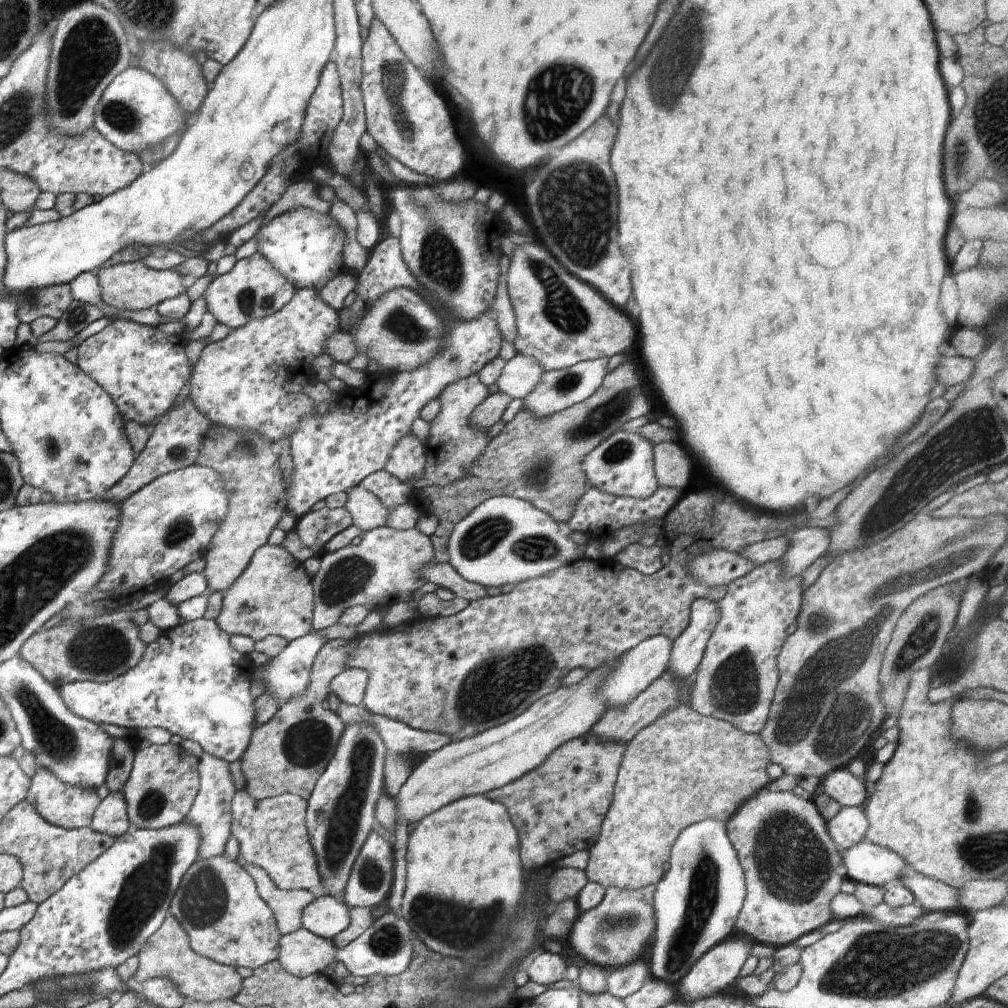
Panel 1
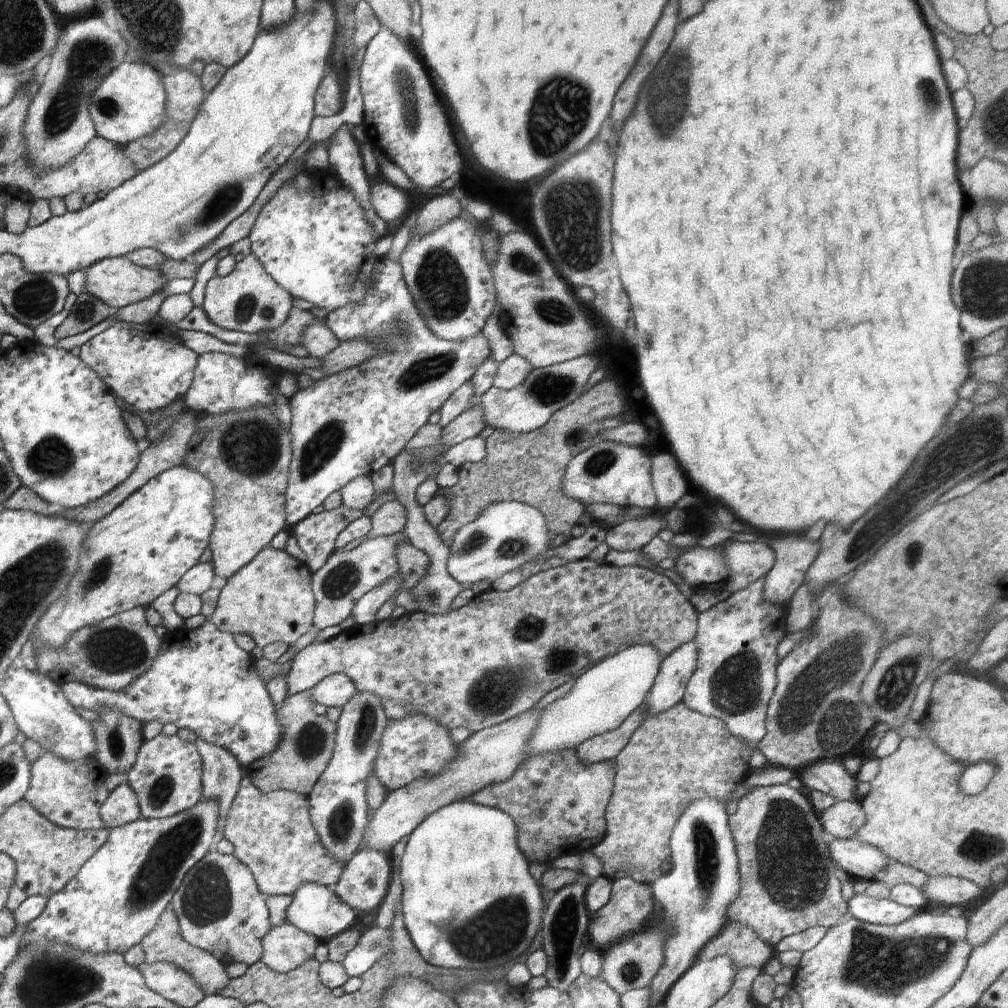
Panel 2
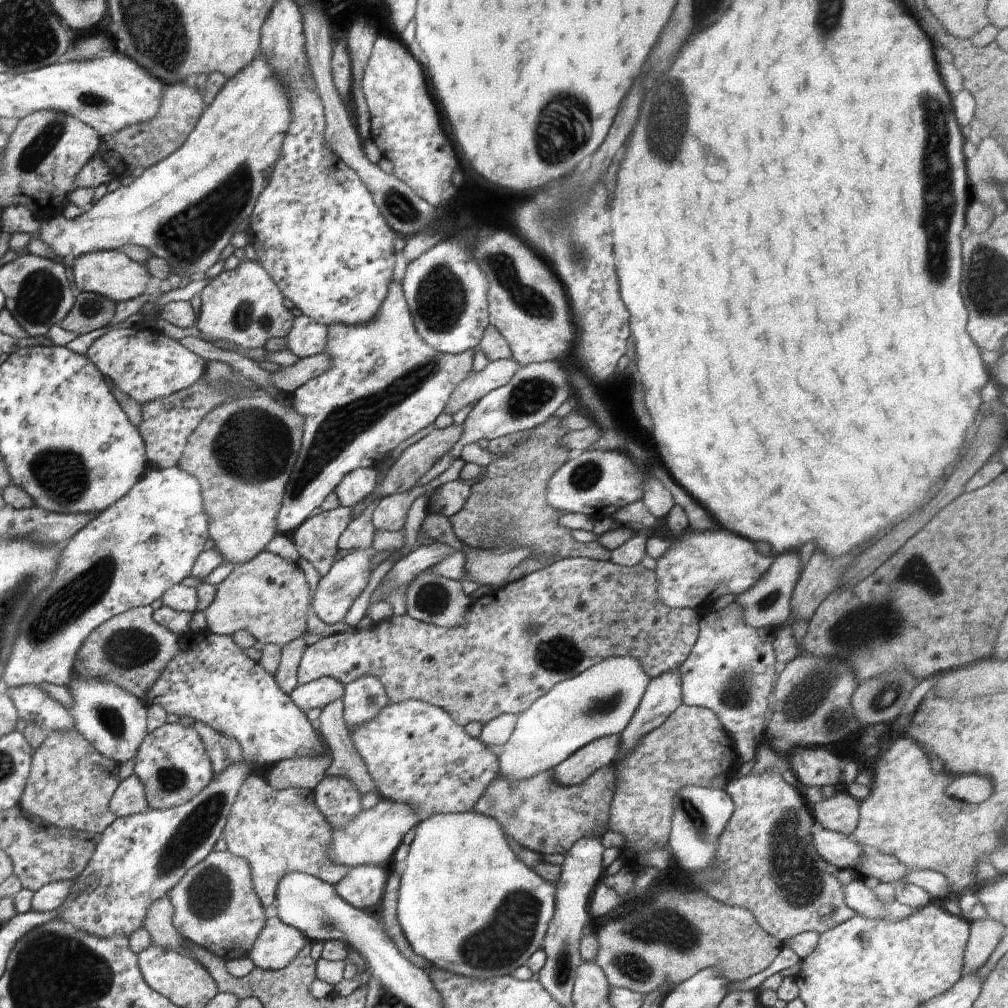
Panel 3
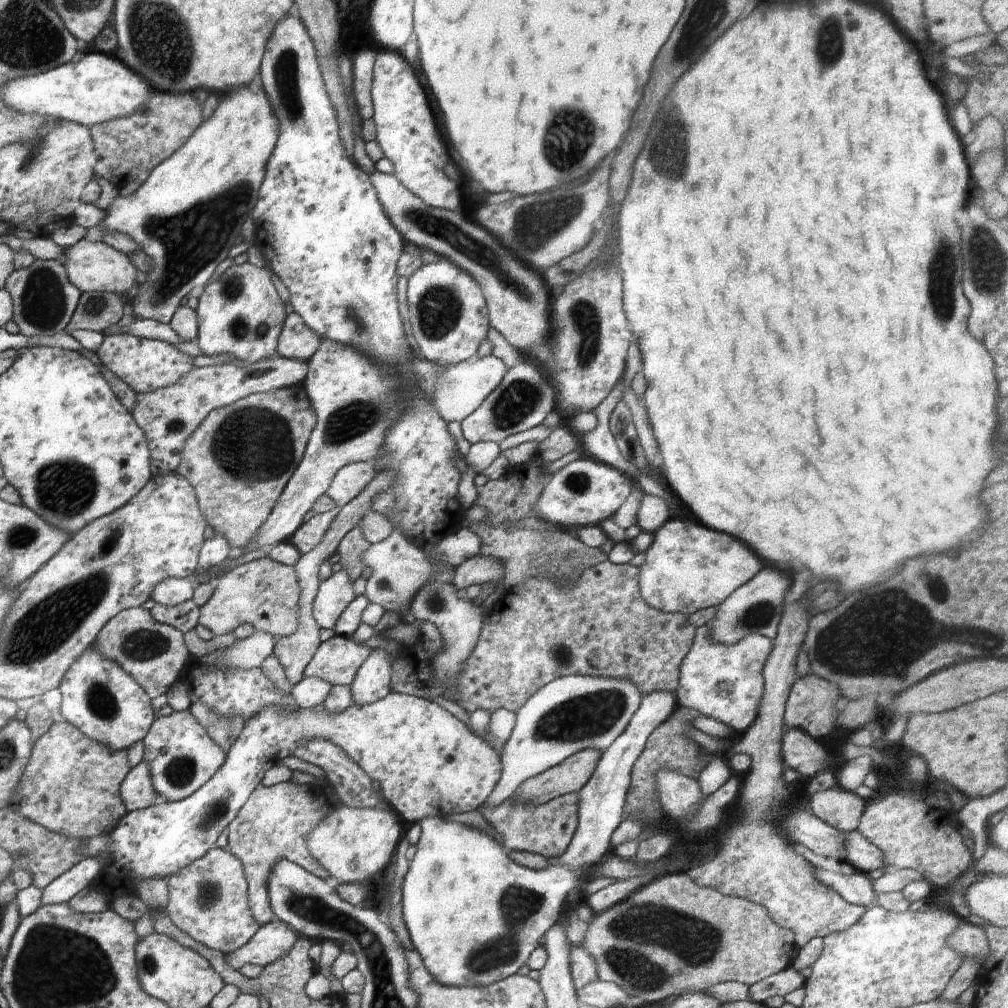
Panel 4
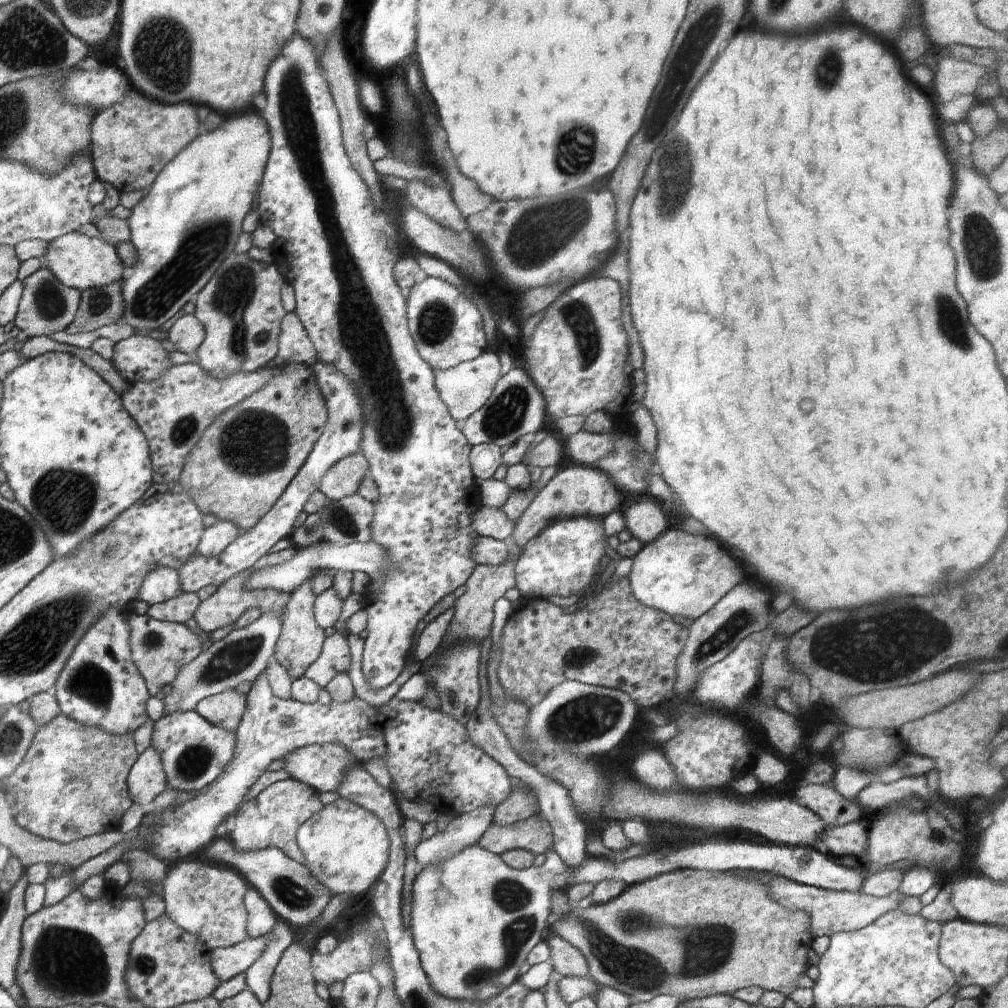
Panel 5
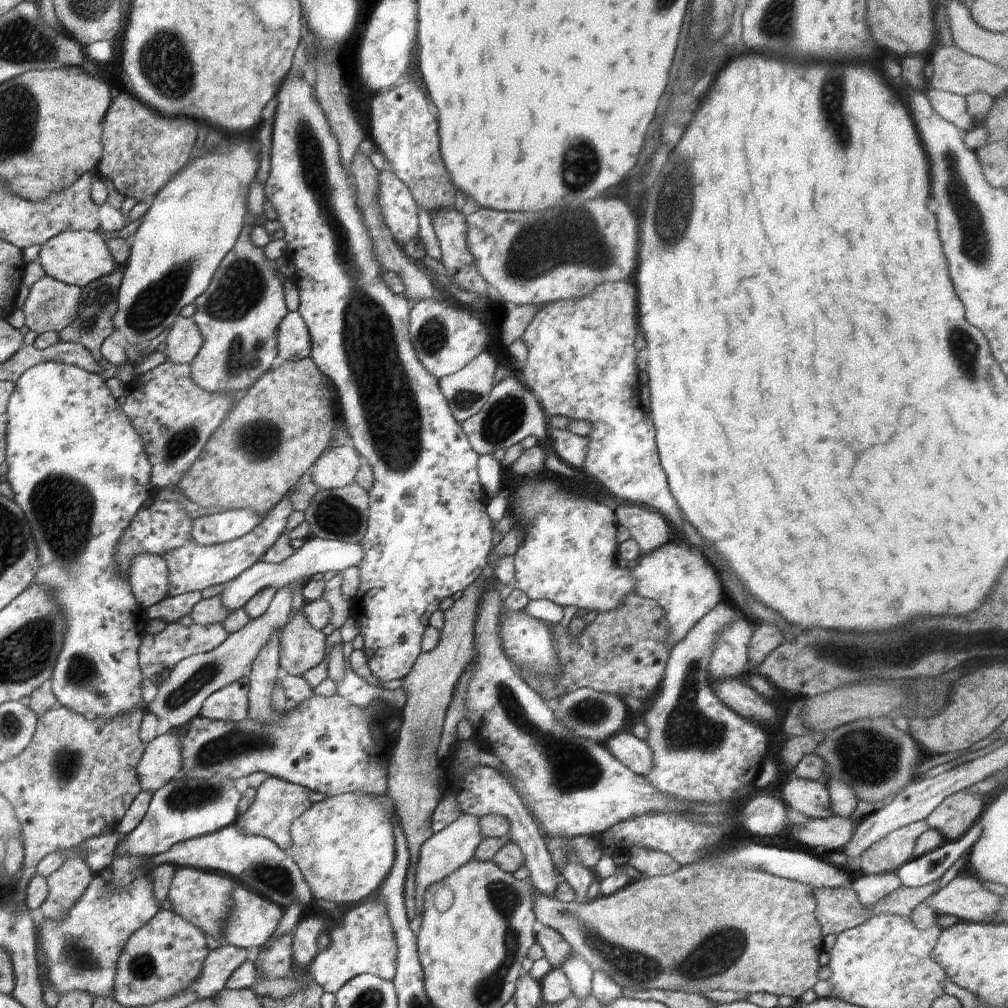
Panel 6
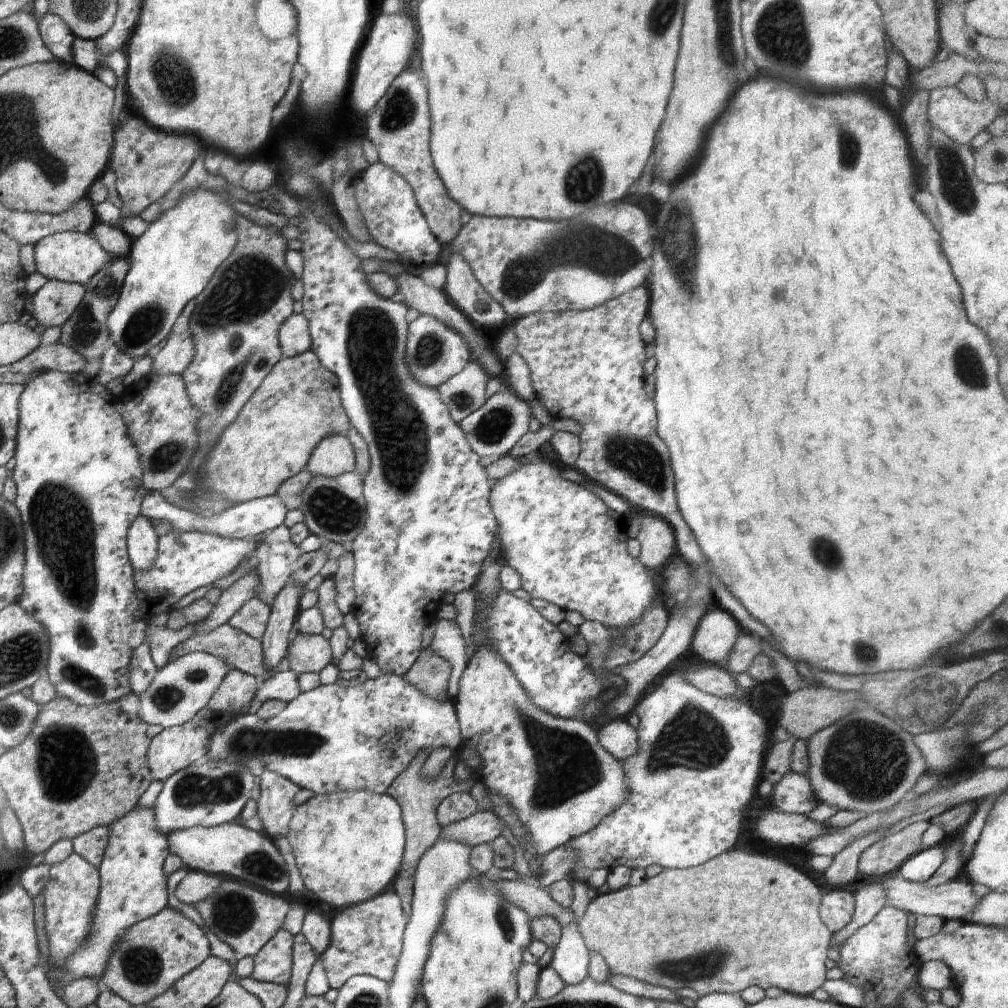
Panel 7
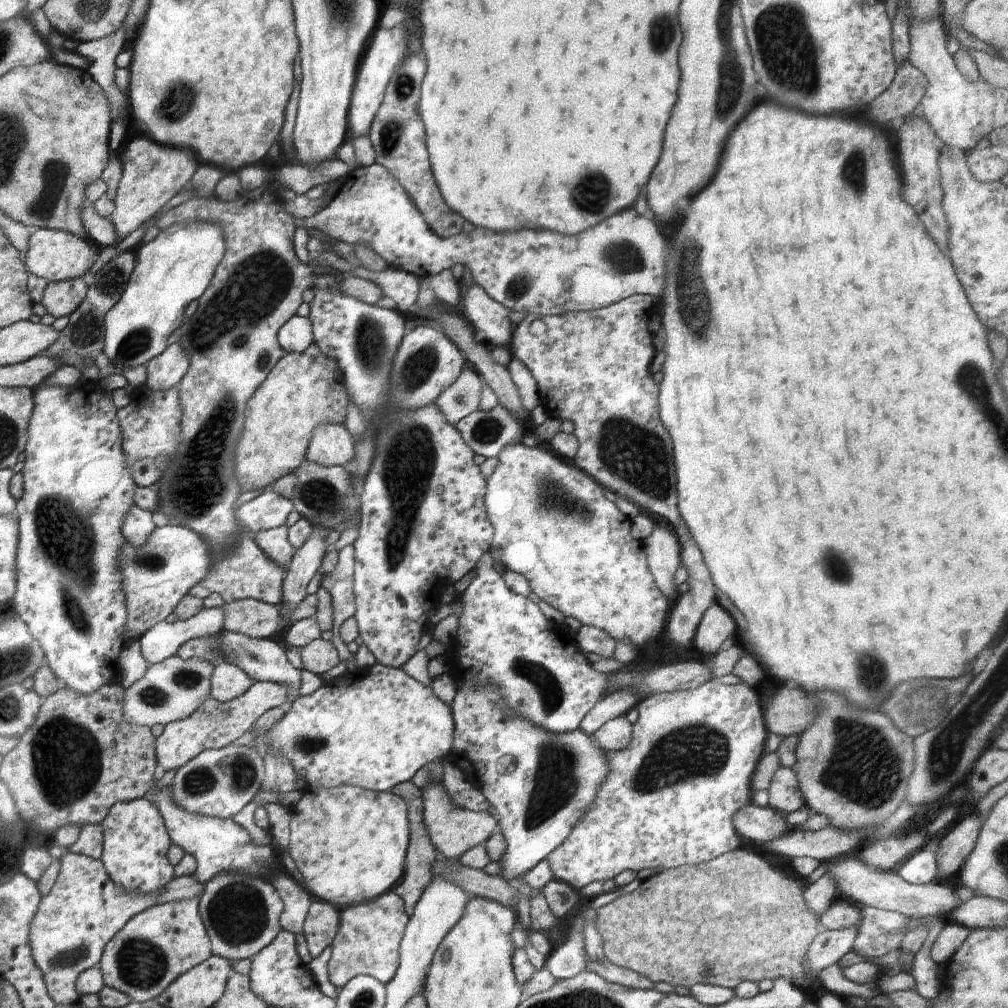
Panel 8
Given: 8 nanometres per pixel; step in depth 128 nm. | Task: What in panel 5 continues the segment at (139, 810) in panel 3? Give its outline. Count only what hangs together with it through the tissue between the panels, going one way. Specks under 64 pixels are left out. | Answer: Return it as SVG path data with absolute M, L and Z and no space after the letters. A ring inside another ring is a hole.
M152 746L140 754L138 762L132 767L128 788L131 799L144 808L149 807L152 800L167 789L160 752L156 752Z

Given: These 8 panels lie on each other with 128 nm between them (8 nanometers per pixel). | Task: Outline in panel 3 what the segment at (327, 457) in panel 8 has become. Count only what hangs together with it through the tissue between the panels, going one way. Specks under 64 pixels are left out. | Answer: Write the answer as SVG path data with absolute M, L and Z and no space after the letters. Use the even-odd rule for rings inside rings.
M358 468L350 472L336 486L333 492L336 493L340 507L351 507L364 500L372 494L378 482L378 470L375 468Z

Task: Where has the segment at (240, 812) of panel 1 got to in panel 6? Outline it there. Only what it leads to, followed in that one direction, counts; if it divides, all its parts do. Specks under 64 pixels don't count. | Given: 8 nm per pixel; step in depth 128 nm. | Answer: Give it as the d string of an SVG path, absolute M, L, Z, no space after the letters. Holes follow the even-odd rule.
M269 777L260 784L255 792L254 803L248 811L237 821L242 824L241 831L250 835L260 835L268 838L272 843L284 848L292 845L290 828L292 822L299 818L310 806L310 790L302 786ZM241 885L232 890L231 898L233 903L231 915L227 917L227 923L223 924L222 944L233 945L252 952L260 950L269 939L273 938L276 928L285 914L284 908Z

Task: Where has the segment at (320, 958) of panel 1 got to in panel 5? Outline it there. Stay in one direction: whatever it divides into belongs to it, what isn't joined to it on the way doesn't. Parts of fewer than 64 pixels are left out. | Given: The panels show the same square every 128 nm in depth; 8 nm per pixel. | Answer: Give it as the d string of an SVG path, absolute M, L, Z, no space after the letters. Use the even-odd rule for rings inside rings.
M267 935L258 938L248 937L234 946L211 951L212 970L216 978L223 983L237 974L244 973L259 956L264 954L266 942Z

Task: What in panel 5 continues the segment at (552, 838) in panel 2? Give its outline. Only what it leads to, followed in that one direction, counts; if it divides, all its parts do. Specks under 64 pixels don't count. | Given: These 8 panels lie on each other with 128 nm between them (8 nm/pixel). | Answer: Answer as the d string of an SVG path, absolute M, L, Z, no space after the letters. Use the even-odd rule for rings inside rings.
M539 811L526 820L506 826L492 822L477 844L496 855L512 849L524 849L538 855L554 848L552 828Z

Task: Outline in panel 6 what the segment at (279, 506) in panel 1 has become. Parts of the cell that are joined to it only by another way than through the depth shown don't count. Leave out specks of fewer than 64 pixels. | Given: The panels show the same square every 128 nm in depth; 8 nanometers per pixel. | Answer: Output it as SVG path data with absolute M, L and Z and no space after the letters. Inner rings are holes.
M311 356L303 360L285 361L278 366L274 365L271 370L268 370L264 376L260 376L260 379L256 380L256 383L252 384L252 387L248 388L247 391L236 400L236 406L234 406L233 410L229 413L229 416L225 418L223 424L212 434L212 437L204 446L203 451L200 452L199 458L192 464L188 473L180 480L177 486L181 489L186 498L198 504L198 506L210 508L224 507L226 511L248 508L264 516L266 512L272 510L272 508L276 507L286 498L285 495L288 495L289 491L292 491L294 486L296 487L298 482L308 475L310 468L316 463L316 460L322 455L322 452L325 452L325 450L329 448L331 441L341 430L341 425L344 420L340 396L333 381L316 367Z

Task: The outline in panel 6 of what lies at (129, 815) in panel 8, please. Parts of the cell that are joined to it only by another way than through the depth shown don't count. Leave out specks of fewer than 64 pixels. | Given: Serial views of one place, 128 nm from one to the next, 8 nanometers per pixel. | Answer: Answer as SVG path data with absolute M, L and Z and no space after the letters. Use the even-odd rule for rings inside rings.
M116 853L112 864L96 874L87 892L84 892L79 903L68 912L66 919L62 921L45 919L40 924L38 946L40 974L44 989L53 987L59 996L71 991L84 990L94 998L114 996L116 968L127 941L161 910L158 900L154 897L150 871L146 872L147 859L148 856Z

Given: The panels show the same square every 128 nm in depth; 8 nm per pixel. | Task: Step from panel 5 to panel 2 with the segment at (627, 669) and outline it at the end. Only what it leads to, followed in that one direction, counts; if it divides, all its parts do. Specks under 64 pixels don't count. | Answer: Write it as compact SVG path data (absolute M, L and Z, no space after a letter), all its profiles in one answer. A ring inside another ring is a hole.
M586 558L533 574L528 580L518 584L509 592L496 592L496 590L489 589L488 592L482 592L479 596L475 595L466 606L442 615L426 615L419 611L412 611L401 618L390 617L382 620L376 619L366 625L356 624L352 628L343 630L332 639L314 641L296 654L292 668L287 674L288 693L294 695L308 691L326 676L341 673L352 680L356 691L374 692L382 700L389 721L401 720L408 715L425 715L448 730L467 727L476 732L525 714L549 692L570 680L579 678L584 672L587 672L588 668L600 663L606 657L613 656L633 645L651 645L663 661L675 649L695 639L698 616L697 609L690 602L689 594L680 587L679 582L671 573L644 567L616 567L607 562L599 564Z

